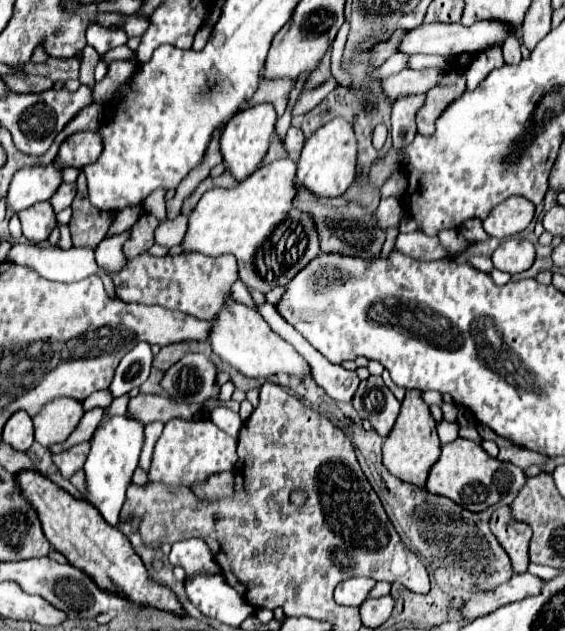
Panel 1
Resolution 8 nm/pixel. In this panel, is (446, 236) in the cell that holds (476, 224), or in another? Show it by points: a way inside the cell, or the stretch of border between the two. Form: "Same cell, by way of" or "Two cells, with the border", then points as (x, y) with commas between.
Two cells, with the border (459, 230), (459, 232), (467, 239), (468, 245)

